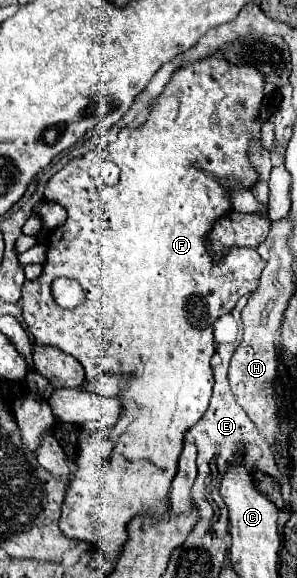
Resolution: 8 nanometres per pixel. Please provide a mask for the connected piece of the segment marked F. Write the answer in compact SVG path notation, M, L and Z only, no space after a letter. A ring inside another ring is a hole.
M207 56L201 58L199 62L193 62L191 66L183 66L179 68L171 80L165 84L163 92L153 100L151 112L145 120L145 124L137 130L129 130L123 128L117 136L115 142L107 144L103 148L103 155L94 156L94 150L84 154L82 157L71 160L63 170L59 170L45 188L45 200L55 202L59 206L63 206L67 210L67 220L63 226L55 228L51 238L49 238L49 250L47 250L47 260L43 264L43 272L37 280L25 280L23 284L23 320L29 328L29 332L35 338L35 344L41 346L57 346L59 350L71 354L75 360L81 362L81 366L85 368L85 380L97 380L99 376L105 374L121 374L121 376L129 376L125 384L121 384L121 390L117 394L117 400L121 402L121 414L115 426L111 428L95 428L87 434L87 438L83 438L78 444L78 455L76 458L77 472L73 476L73 480L67 486L67 494L65 494L65 502L63 502L63 514L61 514L61 522L59 528L65 536L69 538L77 538L77 540L85 540L89 544L95 544L99 548L105 550L107 560L115 560L115 554L121 550L121 546L127 540L127 524L133 516L143 514L143 510L151 512L153 516L159 516L167 510L167 494L171 488L171 480L177 474L177 460L183 448L183 436L185 432L199 422L199 418L203 416L203 410L207 410L207 402L211 398L211 388L213 388L213 370L211 370L211 356L215 352L213 346L213 324L219 316L231 312L235 308L235 302L257 290L259 286L259 278L261 272L265 268L265 260L257 254L257 250L253 248L229 248L225 252L225 256L221 260L213 260L209 246L207 246L207 236L213 228L213 222L217 222L223 214L227 214L231 210L231 202L227 198L227 190L223 188L223 184L219 182L219 178L231 178L235 182L241 184L241 188L253 188L259 182L259 176L247 156L249 146L253 142L261 144L259 134L261 134L261 120L259 120L259 108L263 102L263 88L265 88L265 76L247 64L231 64L227 62L223 56ZM101 160L111 160L119 166L121 176L119 182L115 186L105 186L101 184L101 180L97 176L93 176L93 168L101 162ZM55 278L73 278L81 284L85 300L79 304L79 308L61 308L53 296L51 296L51 284Z

